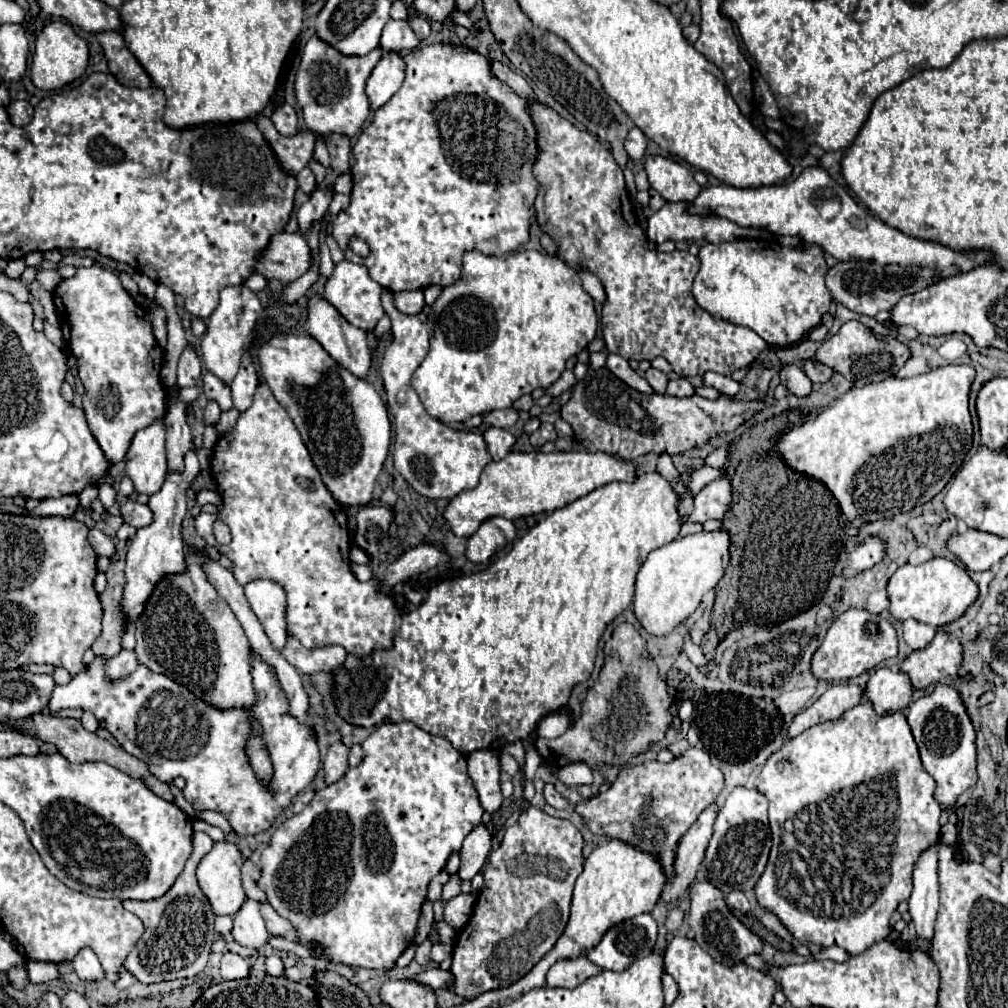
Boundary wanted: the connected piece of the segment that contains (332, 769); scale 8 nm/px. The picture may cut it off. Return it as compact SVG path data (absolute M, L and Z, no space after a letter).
M337 742L337 744L329 746L329 752L327 752L325 762L323 762L327 784L337 782L347 772L347 768L349 768L347 756L349 756L349 746L345 746L343 742Z

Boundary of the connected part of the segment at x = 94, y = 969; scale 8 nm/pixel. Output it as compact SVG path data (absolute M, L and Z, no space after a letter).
M83 948L83 950L75 956L73 968L75 968L75 974L77 974L81 980L87 980L87 982L103 980L103 976L105 976L101 962L99 962L99 958L95 956L95 952L93 952L91 948Z

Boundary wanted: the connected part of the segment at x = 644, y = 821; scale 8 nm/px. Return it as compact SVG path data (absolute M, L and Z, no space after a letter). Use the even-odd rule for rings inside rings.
M689 748L671 762L643 762L625 766L607 792L585 798L577 804L585 828L595 836L609 836L635 846L657 858L667 880L675 876L675 850L679 838L689 830L695 818L723 790L723 772L711 764L707 752ZM639 776L639 780L637 780Z

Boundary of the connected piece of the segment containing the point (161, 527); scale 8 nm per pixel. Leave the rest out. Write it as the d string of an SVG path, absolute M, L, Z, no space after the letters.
M187 452L185 456L185 470L181 474L167 474L167 480L163 482L161 490L149 496L149 508L155 514L153 524L139 528L137 536L129 542L127 548L127 560L125 560L125 588L123 588L123 598L119 602L123 610L123 626L125 630L137 622L139 614L145 610L147 598L151 596L155 584L163 580L163 576L169 574L181 574L187 572L187 562L185 562L185 548L183 548L183 538L181 538L181 522L187 512L187 488L193 482L193 478L199 474L199 460L195 452Z

